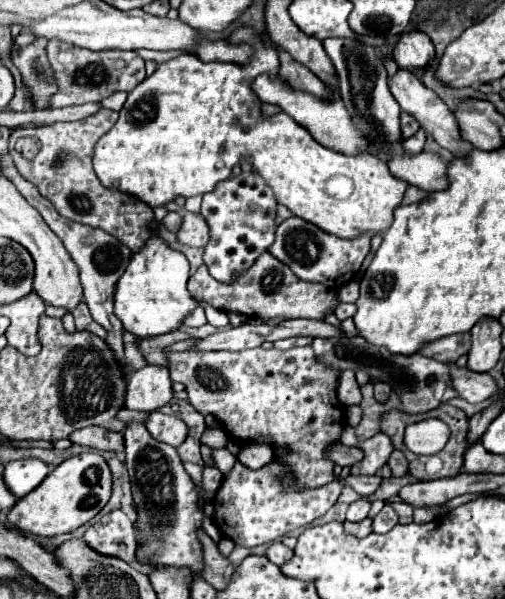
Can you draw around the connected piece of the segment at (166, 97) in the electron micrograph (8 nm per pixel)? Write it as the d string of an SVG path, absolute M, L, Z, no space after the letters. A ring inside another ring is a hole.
M248 27L238 29L238 31L230 37L230 41L234 41L234 43L246 41L246 43L250 43L250 45L256 49L256 53L254 53L254 57L250 59L248 65L234 65L234 63L202 63L198 57L194 57L194 55L190 55L190 53L184 53L184 55L178 55L176 59L170 59L170 61L158 65L158 69L156 69L148 79L144 79L132 93L128 93L128 99L126 99L126 103L124 103L124 109L120 111L120 119L118 119L116 125L98 141L96 151L94 151L94 171L96 171L98 179L100 179L100 183L102 183L104 187L116 187L120 193L124 193L124 195L128 195L128 197L132 197L132 199L136 199L136 201L142 201L142 203L146 203L146 205L150 205L150 207L164 207L164 205L172 203L176 197L188 199L188 197L194 197L194 195L206 195L206 193L210 193L210 191L216 187L216 183L220 183L220 181L224 181L224 179L228 179L228 177L232 175L232 169L240 163L242 157L252 157L252 167L254 167L254 171L258 171L258 173L264 177L264 181L274 189L278 203L284 205L284 207L288 207L296 217L300 217L300 219L304 219L304 221L308 221L308 223L314 223L314 225L320 227L322 231L326 231L326 233L330 233L330 235L338 235L340 239L356 239L356 237L360 237L362 233L368 233L368 235L384 233L384 231L390 227L390 223L394 221L392 213L394 213L394 209L402 203L402 197L404 197L408 185L402 183L402 181L398 181L398 179L394 179L394 177L390 175L390 171L386 169L386 165L384 165L380 159L374 159L372 155L362 153L362 155L356 155L356 157L348 157L348 155L342 155L342 153L336 153L336 151L332 151L332 149L322 147L320 143L314 141L314 137L312 137L302 125L294 123L294 119L292 119L290 115L286 115L286 113L278 113L276 117L264 119L262 113L260 113L262 103L260 103L258 97L252 93L250 81L252 81L256 75L260 75L260 73L268 73L268 75L274 75L274 77L276 77L276 75L278 75L278 55L276 55L276 51L274 51L272 47L264 47L264 45L262 45L262 37L256 35L256 33L254 33L252 29L248 29Z

